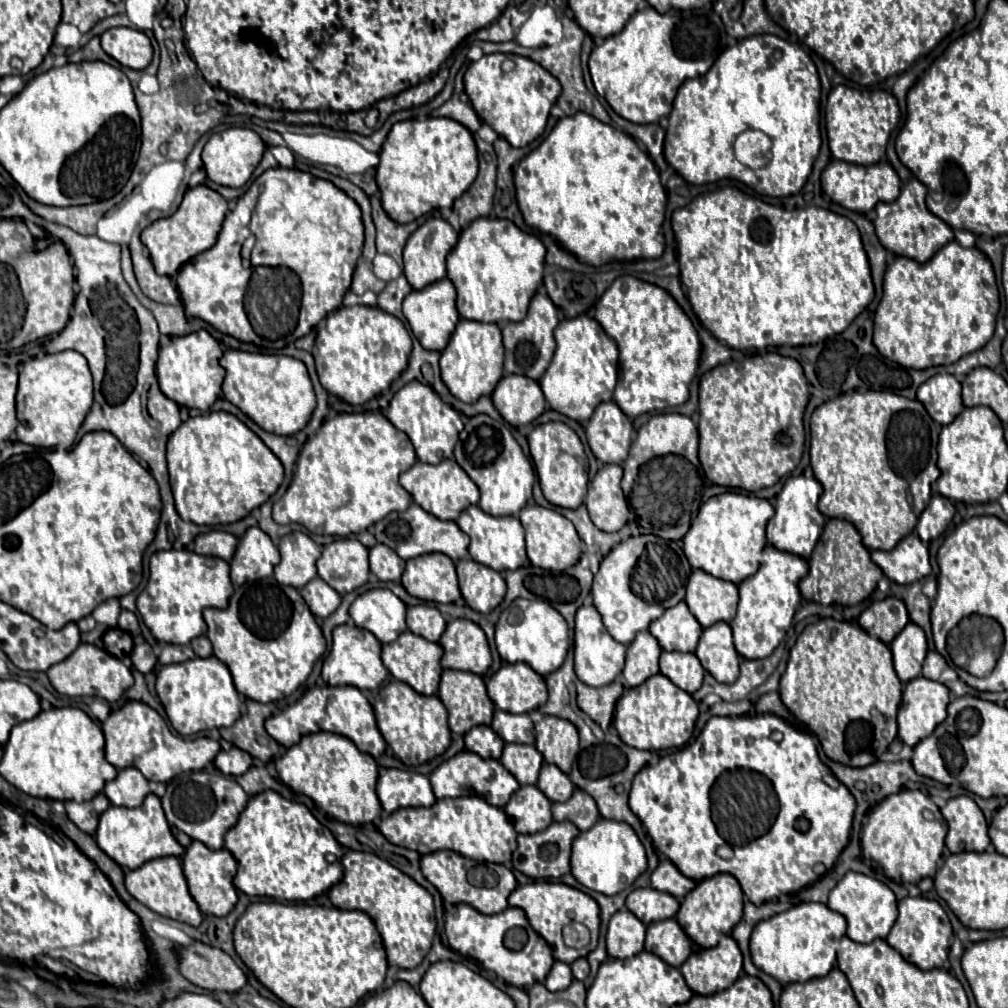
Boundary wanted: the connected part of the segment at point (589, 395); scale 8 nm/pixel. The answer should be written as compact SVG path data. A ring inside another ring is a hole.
M586 314L562 320L554 336L558 346L548 370L540 378L540 388L552 410L584 424L590 420L594 408L600 402L608 402L614 394L618 380L618 346L602 326Z

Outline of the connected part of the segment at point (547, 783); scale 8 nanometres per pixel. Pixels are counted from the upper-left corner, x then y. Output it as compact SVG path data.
M542 764L538 784L536 784L552 802L564 802L572 796L574 784L568 778L568 774L560 772L554 764Z

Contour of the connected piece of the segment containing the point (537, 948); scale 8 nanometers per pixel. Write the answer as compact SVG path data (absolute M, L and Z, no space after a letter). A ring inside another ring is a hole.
M456 904L454 910L446 914L444 930L446 930L450 948L460 952L462 956L470 956L470 958L482 962L482 966L486 970L496 972L496 976L504 978L508 984L518 986L518 988L528 988L536 982L544 982L546 974L550 972L550 968L554 964L552 948L540 934L536 934L530 928L522 908L506 908L504 912L486 916L468 904ZM514 926L522 926L528 932L528 944L522 950L510 950L504 946L504 934L506 934L506 930L510 930Z

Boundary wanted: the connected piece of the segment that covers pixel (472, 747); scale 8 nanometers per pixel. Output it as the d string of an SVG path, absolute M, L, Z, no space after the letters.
M484 724L464 734L464 742L470 752L476 752L482 758L500 758L502 746L504 746L504 740L500 740L500 736L492 732L490 726L484 726Z

